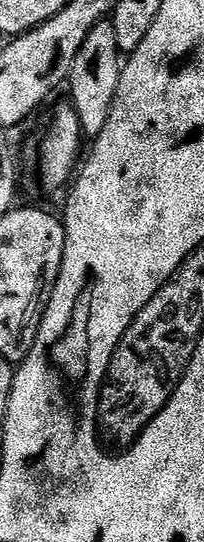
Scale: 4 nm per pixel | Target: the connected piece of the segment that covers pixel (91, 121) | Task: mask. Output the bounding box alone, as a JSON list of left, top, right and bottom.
[68,20,123,139]

